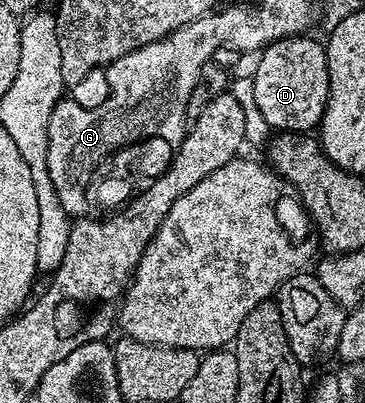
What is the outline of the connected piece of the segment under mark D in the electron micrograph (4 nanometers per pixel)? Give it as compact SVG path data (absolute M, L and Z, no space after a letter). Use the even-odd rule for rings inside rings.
M308 35L287 36L284 40L276 40L260 53L261 61L253 72L253 104L257 112L270 124L273 130L284 130L294 134L305 134L320 125L327 98L329 97L329 67L325 57L324 43L309 40Z

